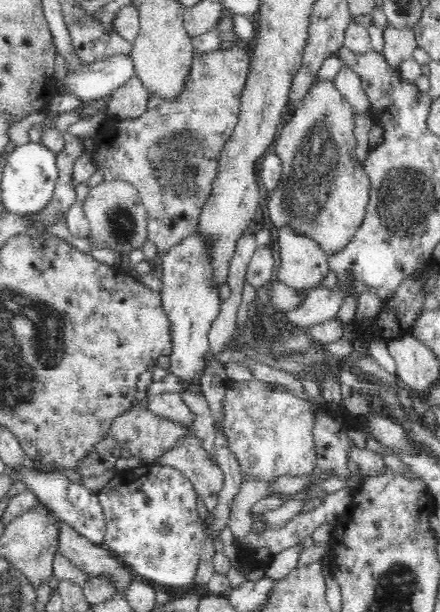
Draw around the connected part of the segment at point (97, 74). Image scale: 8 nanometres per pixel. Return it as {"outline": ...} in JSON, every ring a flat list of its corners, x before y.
{"outline":[[118,52,102,60,88,63,78,74,67,75,72,94,81,101,96,100,111,94,136,75,131,52]]}

